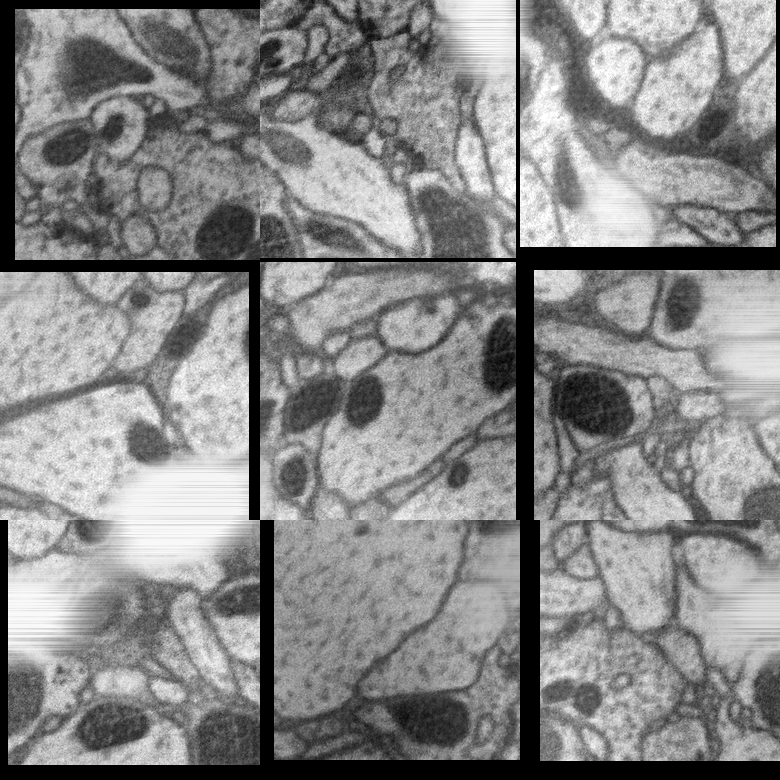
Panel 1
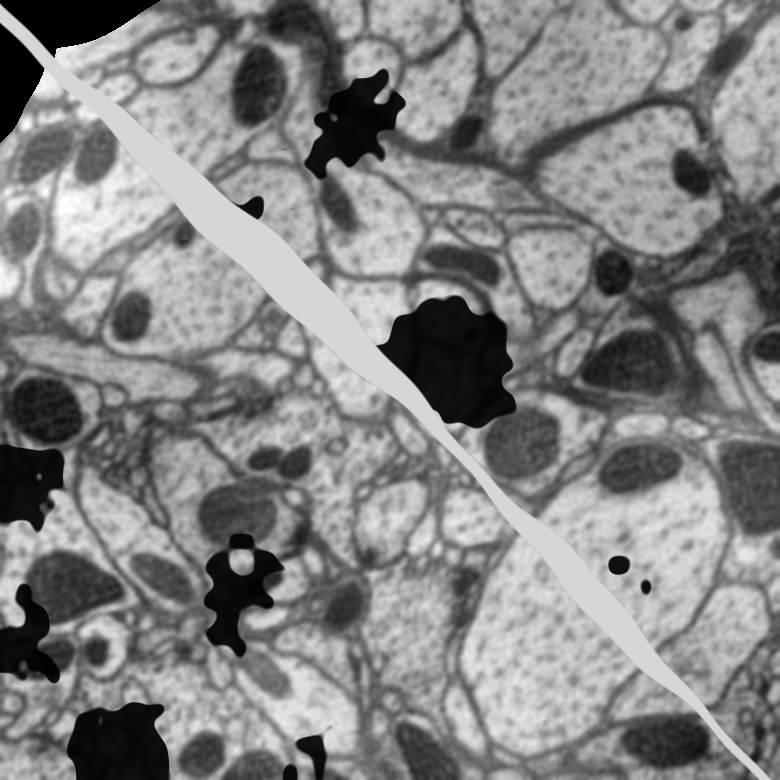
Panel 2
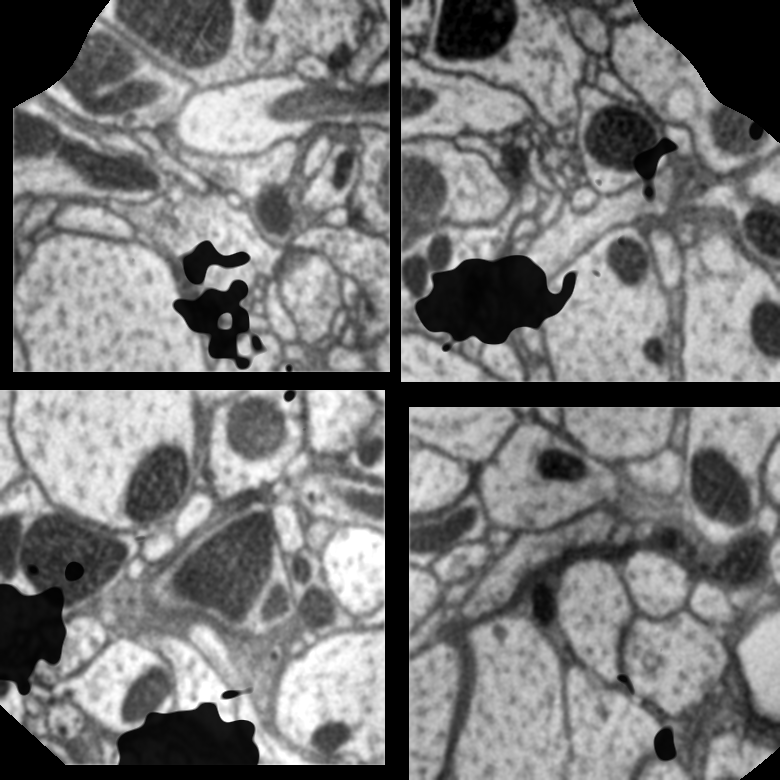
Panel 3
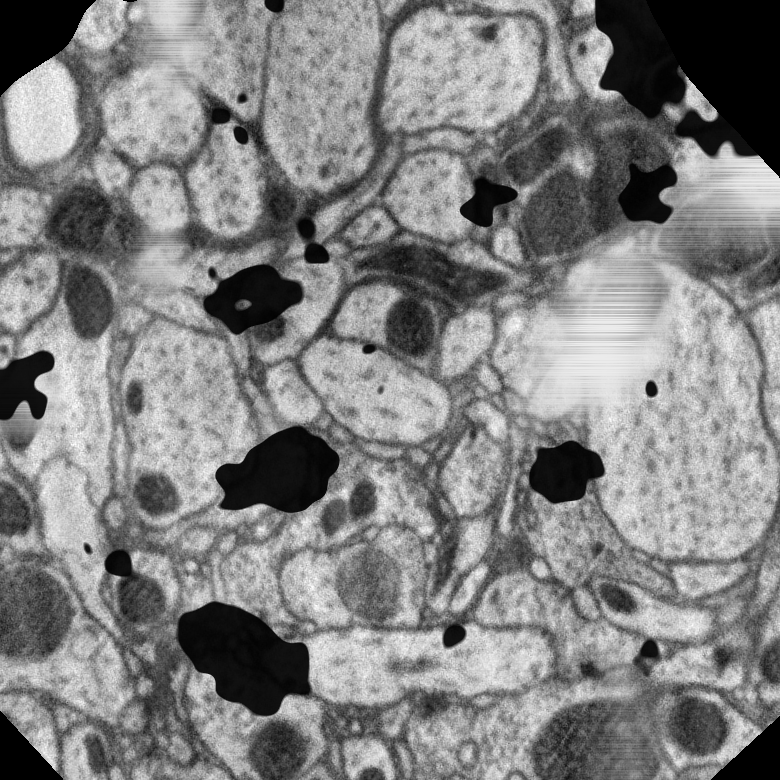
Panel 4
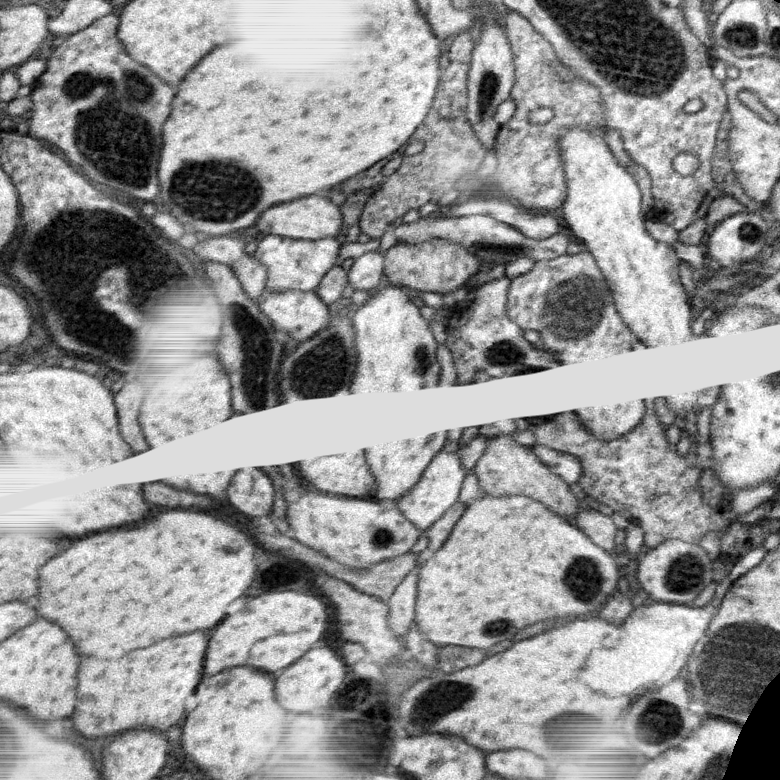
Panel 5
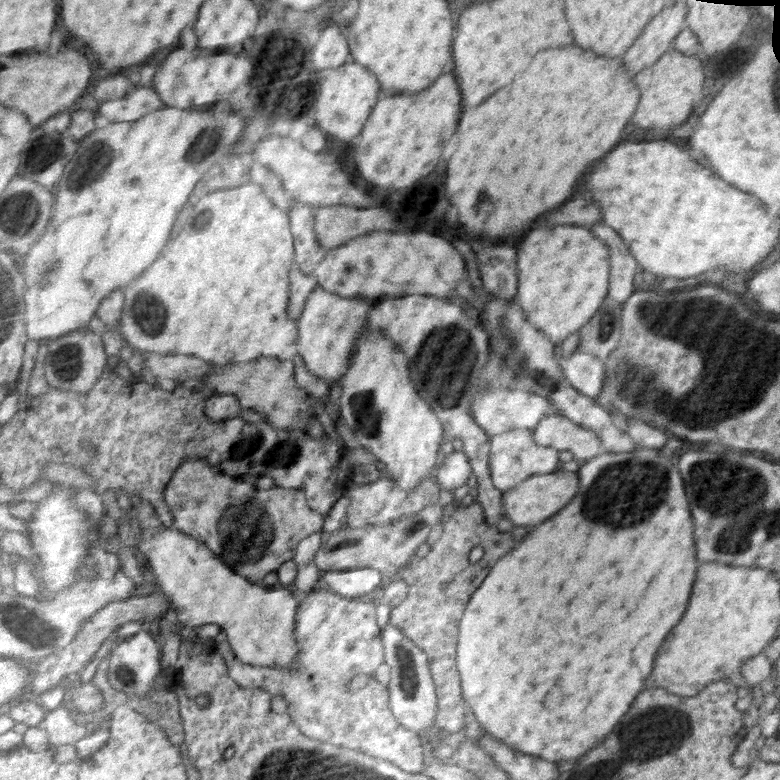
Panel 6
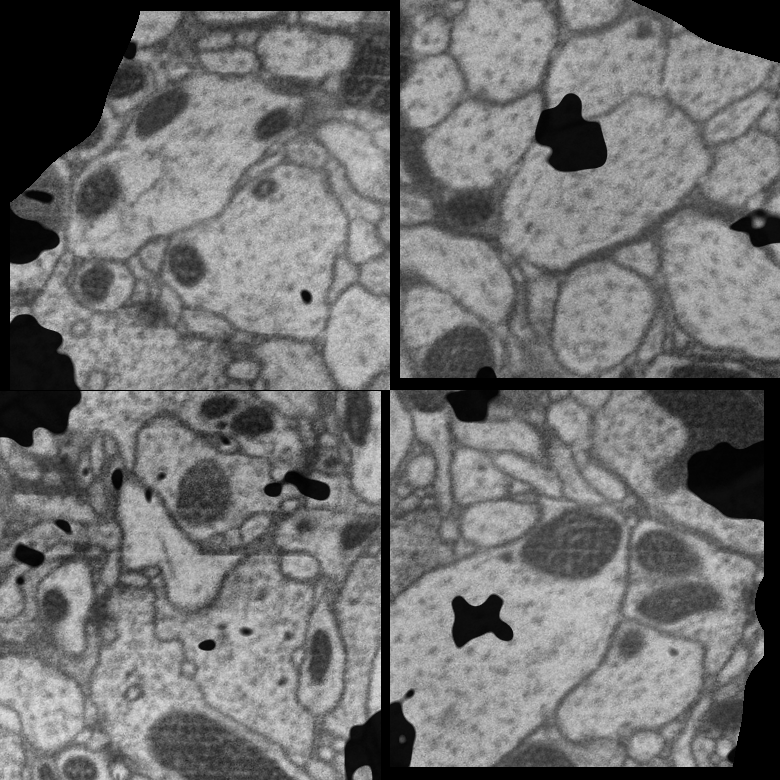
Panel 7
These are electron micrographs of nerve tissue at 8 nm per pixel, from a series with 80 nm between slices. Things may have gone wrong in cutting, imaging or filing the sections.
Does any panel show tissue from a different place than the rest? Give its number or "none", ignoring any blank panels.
none

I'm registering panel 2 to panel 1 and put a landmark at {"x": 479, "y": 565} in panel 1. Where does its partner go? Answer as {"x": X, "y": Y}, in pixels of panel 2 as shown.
{"x": 741, "y": 570}

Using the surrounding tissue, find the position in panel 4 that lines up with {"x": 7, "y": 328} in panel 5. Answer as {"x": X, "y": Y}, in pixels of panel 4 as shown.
{"x": 592, "y": 62}

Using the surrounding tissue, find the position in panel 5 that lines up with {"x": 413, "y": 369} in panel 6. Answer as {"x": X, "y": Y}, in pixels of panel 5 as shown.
{"x": 354, "y": 375}

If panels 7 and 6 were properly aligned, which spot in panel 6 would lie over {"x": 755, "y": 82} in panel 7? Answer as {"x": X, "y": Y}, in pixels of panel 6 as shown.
{"x": 654, "y": 10}

